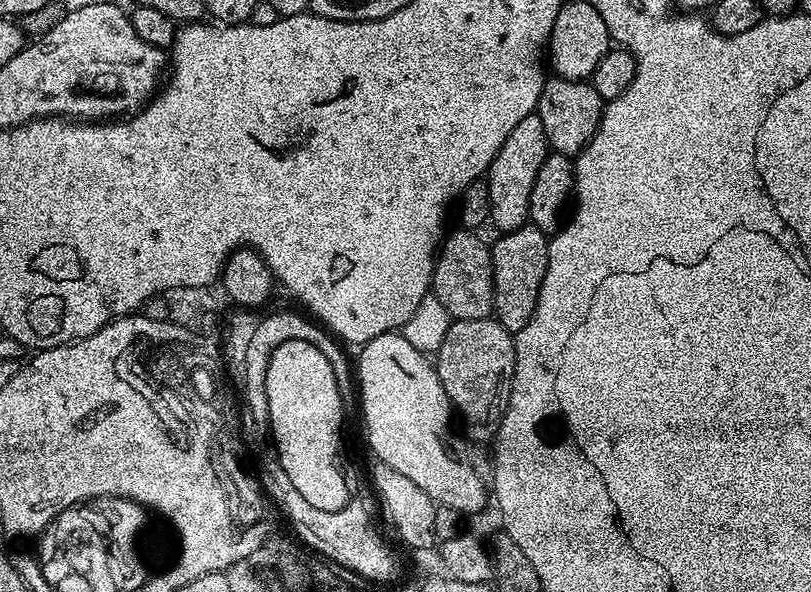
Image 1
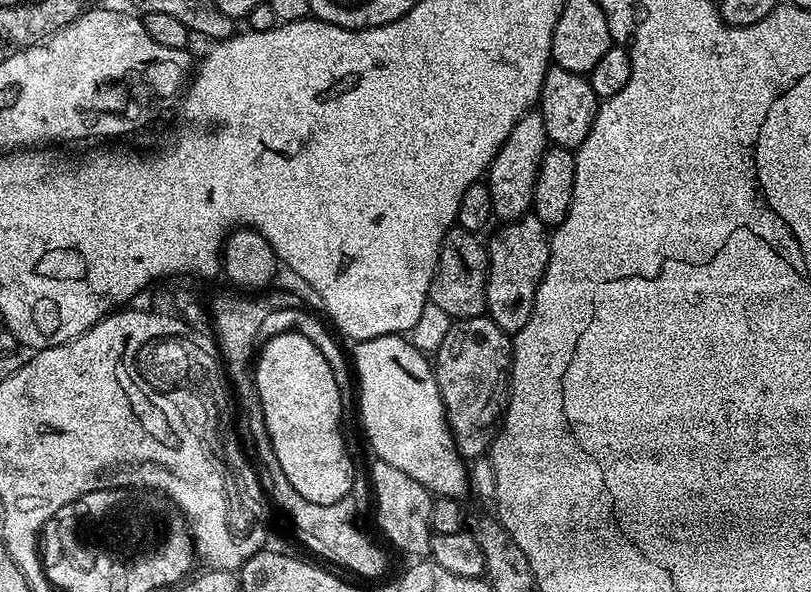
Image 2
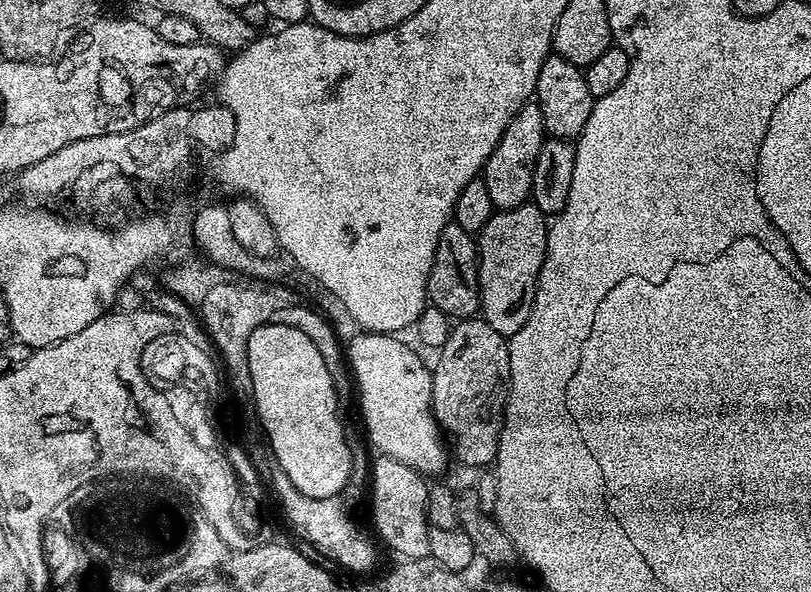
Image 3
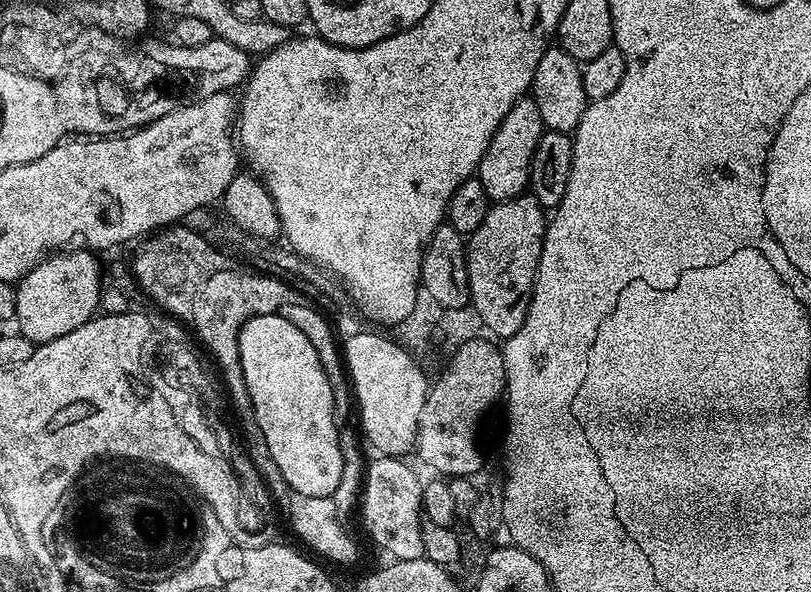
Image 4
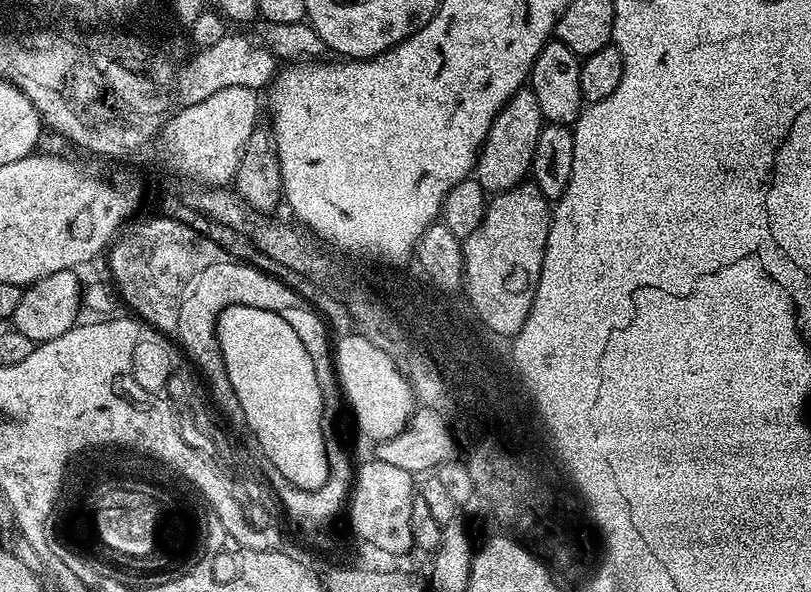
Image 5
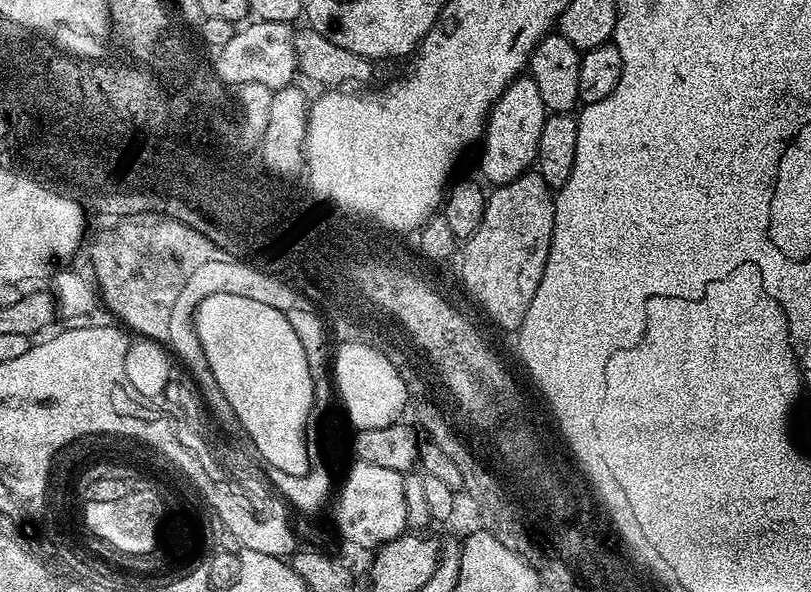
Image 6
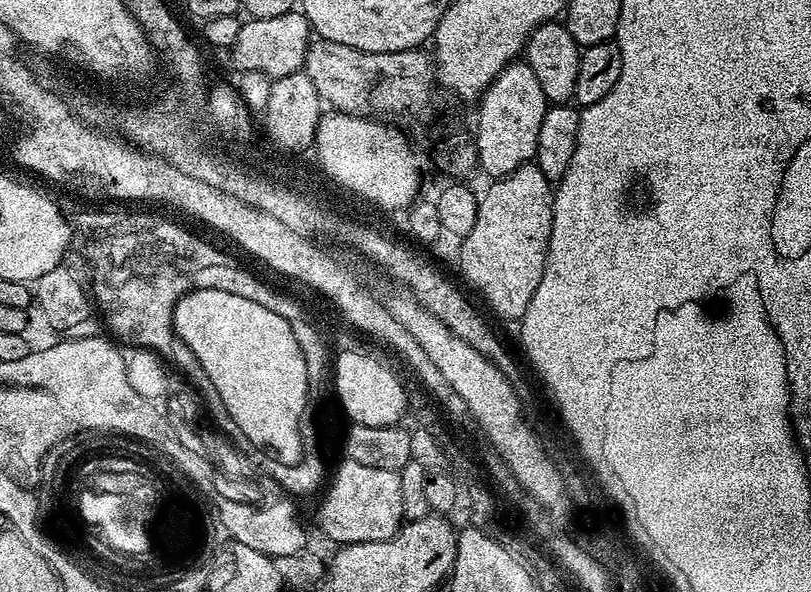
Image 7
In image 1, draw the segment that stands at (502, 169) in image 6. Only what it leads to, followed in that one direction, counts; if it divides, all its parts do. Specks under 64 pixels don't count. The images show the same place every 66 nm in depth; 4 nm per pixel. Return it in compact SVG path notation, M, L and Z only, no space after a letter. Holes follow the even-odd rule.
M535 114L522 118L518 126L514 126L514 131L506 137L506 142L502 142L502 150L494 158L494 162L488 168L486 179L490 190L490 224L496 227L497 233L513 232L522 225L529 223L528 211L530 210L530 190L534 190L534 178L538 178L538 166L549 154L548 139L546 130L542 127L542 118Z

